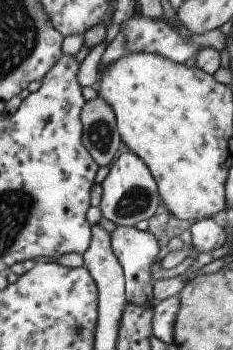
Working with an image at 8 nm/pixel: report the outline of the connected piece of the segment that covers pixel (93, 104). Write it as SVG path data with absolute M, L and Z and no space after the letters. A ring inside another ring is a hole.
M99 96L85 101L80 119L83 146L99 166L109 167L124 149L112 106Z

